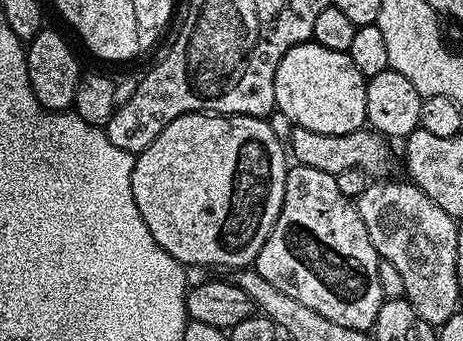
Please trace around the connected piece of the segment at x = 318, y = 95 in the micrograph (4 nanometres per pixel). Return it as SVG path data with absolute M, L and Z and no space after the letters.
M315 42L294 46L278 62L278 70L274 74L274 98L276 112L289 120L289 125L306 130L314 130L318 134L350 134L361 131L365 127L366 114L366 78L354 66L348 53L338 50L326 50L326 46Z

